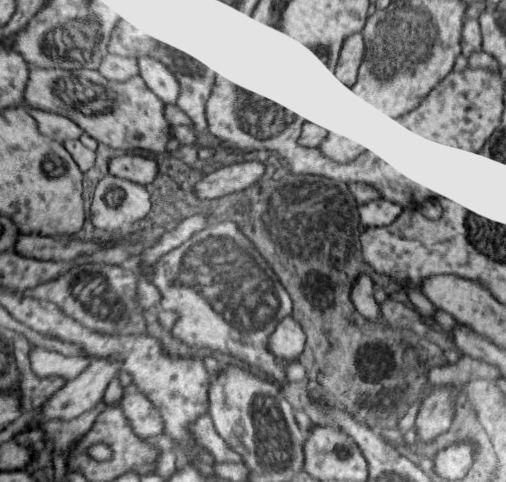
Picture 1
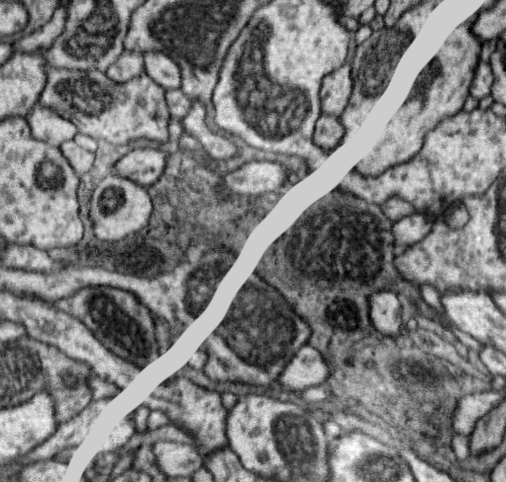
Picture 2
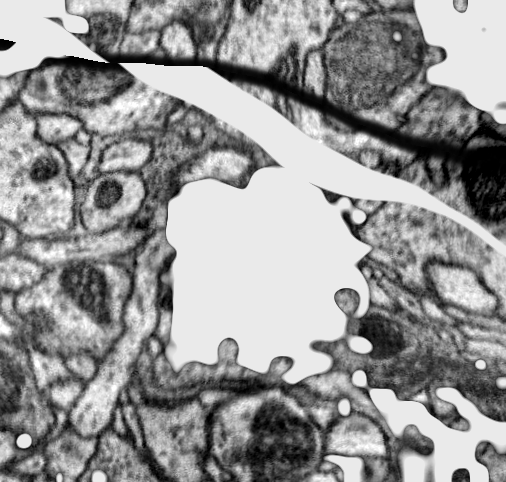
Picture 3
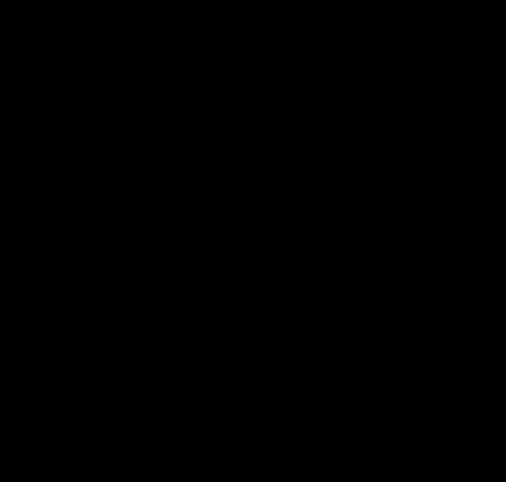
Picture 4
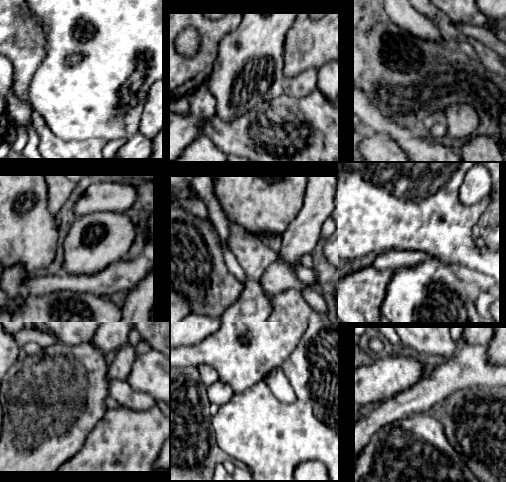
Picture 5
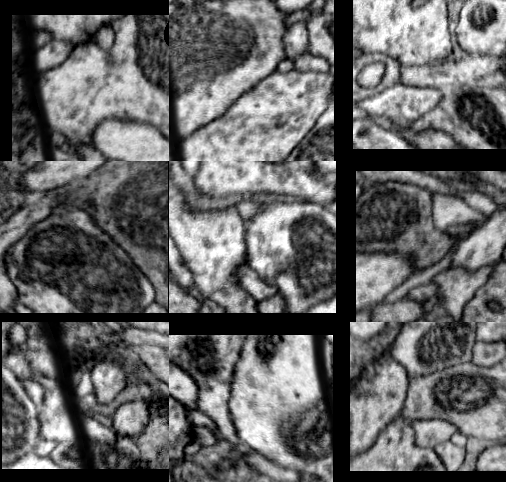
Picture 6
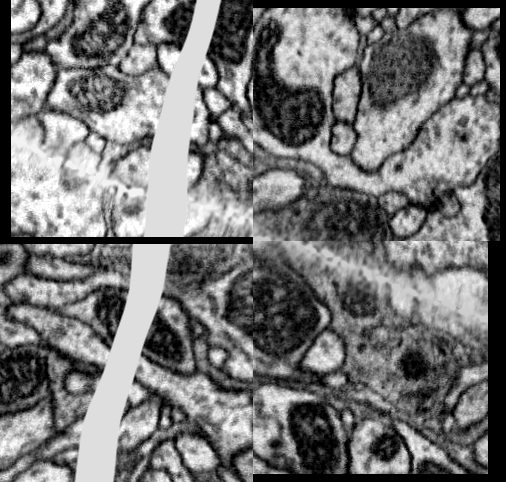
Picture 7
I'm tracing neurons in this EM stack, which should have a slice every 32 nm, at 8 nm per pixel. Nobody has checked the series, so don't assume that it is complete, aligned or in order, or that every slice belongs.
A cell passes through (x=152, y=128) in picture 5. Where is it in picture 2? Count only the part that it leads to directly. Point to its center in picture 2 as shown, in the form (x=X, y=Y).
(x=338, y=87)

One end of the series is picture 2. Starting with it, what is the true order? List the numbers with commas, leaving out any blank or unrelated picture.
2, 7, 1, 6, 3, 5

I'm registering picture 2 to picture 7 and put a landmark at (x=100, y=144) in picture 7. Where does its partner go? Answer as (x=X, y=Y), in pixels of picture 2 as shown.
(x=91, y=145)

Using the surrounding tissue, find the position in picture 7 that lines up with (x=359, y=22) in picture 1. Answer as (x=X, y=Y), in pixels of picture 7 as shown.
(x=351, y=57)

